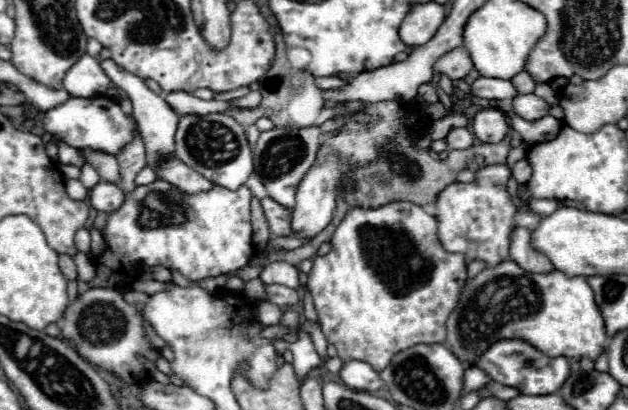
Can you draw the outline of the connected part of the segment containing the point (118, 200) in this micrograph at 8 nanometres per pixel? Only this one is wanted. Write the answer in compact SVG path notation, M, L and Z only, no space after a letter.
M101 180L95 188L91 188L89 200L91 200L91 206L97 208L99 212L111 214L117 208L121 208L121 204L125 202L125 192L117 184Z

